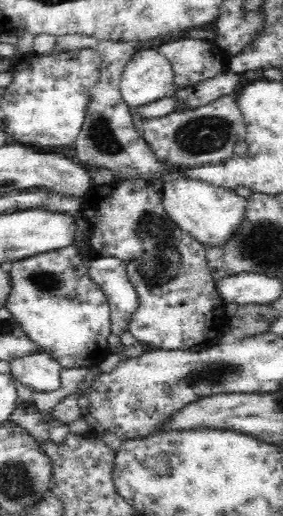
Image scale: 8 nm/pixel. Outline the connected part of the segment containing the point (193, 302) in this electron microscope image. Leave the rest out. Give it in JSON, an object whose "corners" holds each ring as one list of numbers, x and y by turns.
{"corners":[[150,181,113,182,95,185,93,191,80,204,84,222,93,225,89,247,98,255,114,255,127,264,131,283,138,291,140,304,132,315,128,331,143,345,166,347,167,349,189,349,198,347,218,336,226,336,230,316,225,310,226,302,220,296,216,281,211,276,206,262,206,244,183,231,169,217,161,203,157,186]]}

